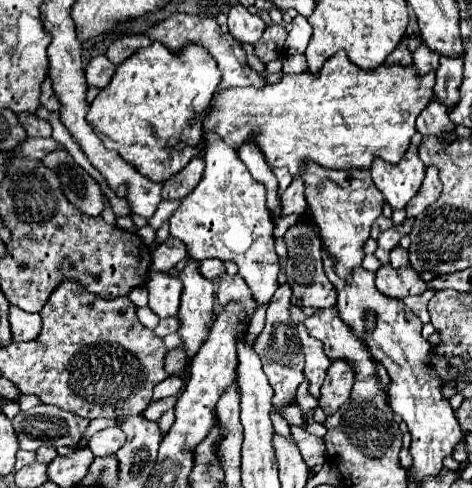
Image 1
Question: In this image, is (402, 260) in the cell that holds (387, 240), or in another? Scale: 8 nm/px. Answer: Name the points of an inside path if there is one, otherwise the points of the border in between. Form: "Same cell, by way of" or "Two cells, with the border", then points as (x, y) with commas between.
Two cells, with the border (389, 264), (390, 252), (392, 252), (392, 250), (394, 248), (397, 248), (399, 245)

